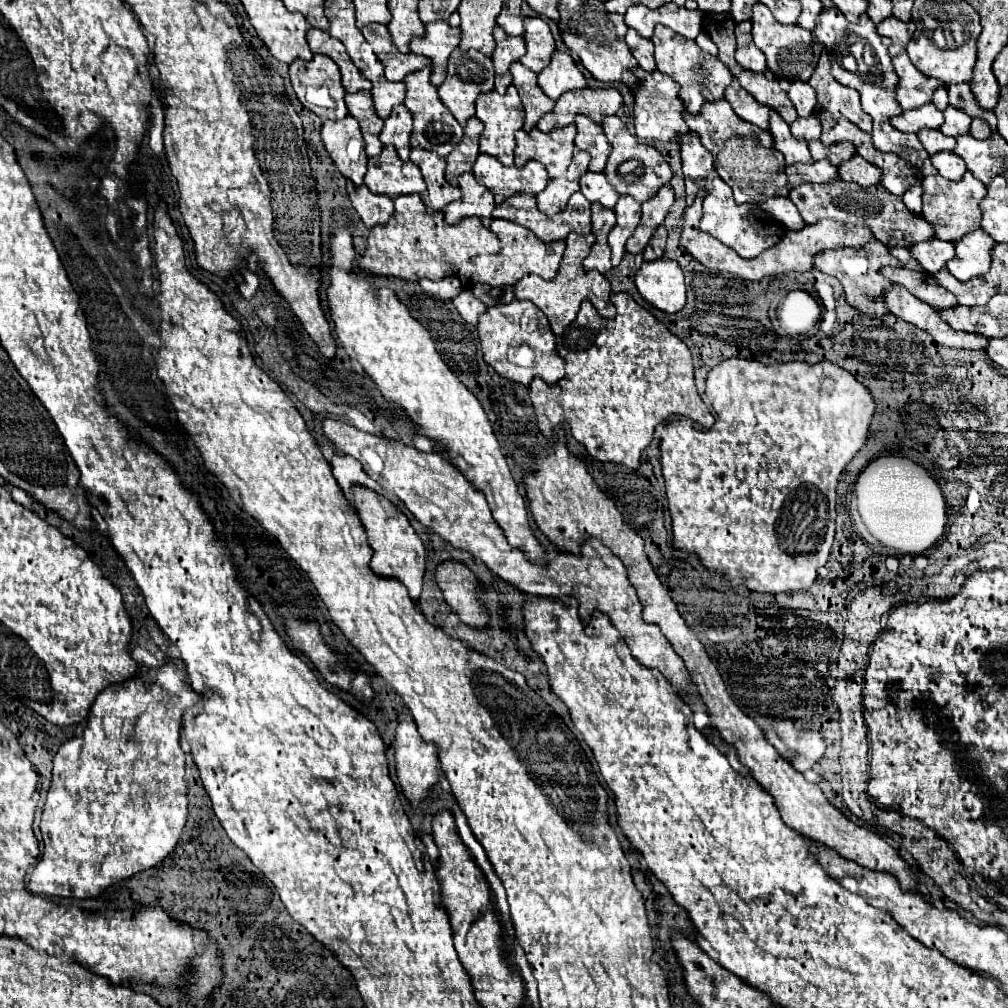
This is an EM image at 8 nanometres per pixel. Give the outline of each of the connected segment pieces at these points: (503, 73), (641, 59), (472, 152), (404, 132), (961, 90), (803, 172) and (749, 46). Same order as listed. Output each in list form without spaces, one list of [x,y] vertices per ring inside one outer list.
[[[500,26],[494,28],[494,38],[496,48],[492,54],[492,62],[496,68],[496,92],[506,92],[506,88],[512,84],[512,74],[508,72],[508,68],[526,52],[526,44],[522,36],[508,36]]]
[[[628,30],[626,34],[626,44],[630,46],[634,58],[638,60],[640,68],[646,72],[654,72],[654,44],[642,36],[638,36],[634,30]]]
[[[472,116],[464,128],[464,138],[456,150],[446,158],[446,178],[450,184],[456,184],[456,176],[472,170],[472,162],[478,156],[478,140],[482,134],[482,122]]]
[[[404,104],[394,106],[392,114],[384,120],[384,128],[380,132],[380,142],[382,144],[392,144],[396,148],[396,152],[398,152],[402,162],[408,162],[410,130],[412,130],[410,110],[406,110]]]
[[[962,82],[958,86],[948,86],[948,96],[950,96],[950,106],[954,106],[958,110],[964,110],[972,118],[982,118],[990,126],[990,130],[996,132],[994,112],[992,110],[984,110],[982,106],[978,106],[968,82]]]
[[[818,160],[818,162],[812,162],[812,164],[796,164],[796,172],[800,174],[800,178],[804,182],[820,182],[820,184],[826,184],[826,182],[832,182],[832,180],[838,180],[838,168],[826,160]]]
[[[740,22],[736,24],[736,40],[738,40],[738,48],[736,48],[736,62],[752,72],[764,72],[766,70],[766,58],[762,54],[762,50],[758,50],[752,42],[752,22]]]

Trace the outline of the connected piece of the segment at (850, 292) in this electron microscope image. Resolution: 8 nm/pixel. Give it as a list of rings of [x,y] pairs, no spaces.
[[[874,240],[870,246],[866,246],[866,250],[850,250],[850,248],[824,250],[816,258],[816,268],[838,278],[844,286],[846,302],[852,308],[856,308],[858,312],[866,314],[868,318],[882,318],[888,314],[888,308],[884,304],[884,294],[892,286],[892,282],[880,274],[880,268],[884,268],[884,266],[904,266],[904,264],[900,260],[896,260],[890,254],[890,250],[878,240]]]

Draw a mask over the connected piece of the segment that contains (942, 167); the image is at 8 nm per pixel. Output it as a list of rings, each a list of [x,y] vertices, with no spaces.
[[[954,152],[934,154],[932,164],[934,164],[934,168],[938,170],[940,176],[944,176],[948,180],[954,180],[954,182],[958,182],[958,178],[962,178],[964,172],[966,172],[966,164]]]

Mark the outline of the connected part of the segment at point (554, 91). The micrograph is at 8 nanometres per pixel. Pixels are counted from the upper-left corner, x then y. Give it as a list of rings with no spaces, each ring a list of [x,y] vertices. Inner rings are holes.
[[[554,52],[550,64],[538,74],[538,86],[548,98],[558,100],[568,90],[586,88],[586,78],[568,52]]]

